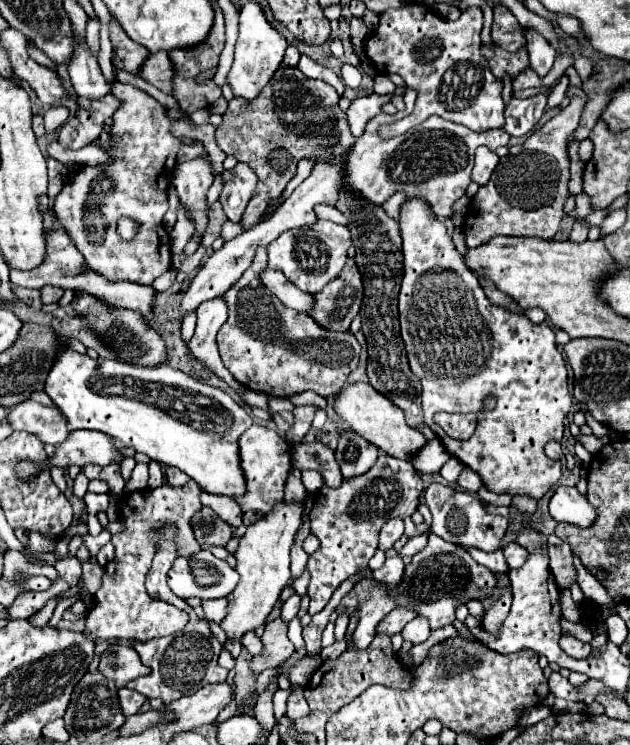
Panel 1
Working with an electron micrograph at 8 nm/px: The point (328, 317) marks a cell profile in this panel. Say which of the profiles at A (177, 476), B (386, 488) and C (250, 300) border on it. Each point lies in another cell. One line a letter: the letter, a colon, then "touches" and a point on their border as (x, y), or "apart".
A: apart
B: apart
C: touches (326, 327)

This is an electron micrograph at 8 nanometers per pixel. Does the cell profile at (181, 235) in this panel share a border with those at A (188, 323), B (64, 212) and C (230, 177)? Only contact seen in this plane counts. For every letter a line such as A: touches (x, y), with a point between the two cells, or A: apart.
A: apart
B: touches (170, 243)
C: apart

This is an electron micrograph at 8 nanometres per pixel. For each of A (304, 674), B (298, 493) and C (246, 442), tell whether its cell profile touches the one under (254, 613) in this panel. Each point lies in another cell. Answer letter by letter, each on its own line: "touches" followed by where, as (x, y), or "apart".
A: apart
B: touches (292, 502)
C: touches (273, 507)

